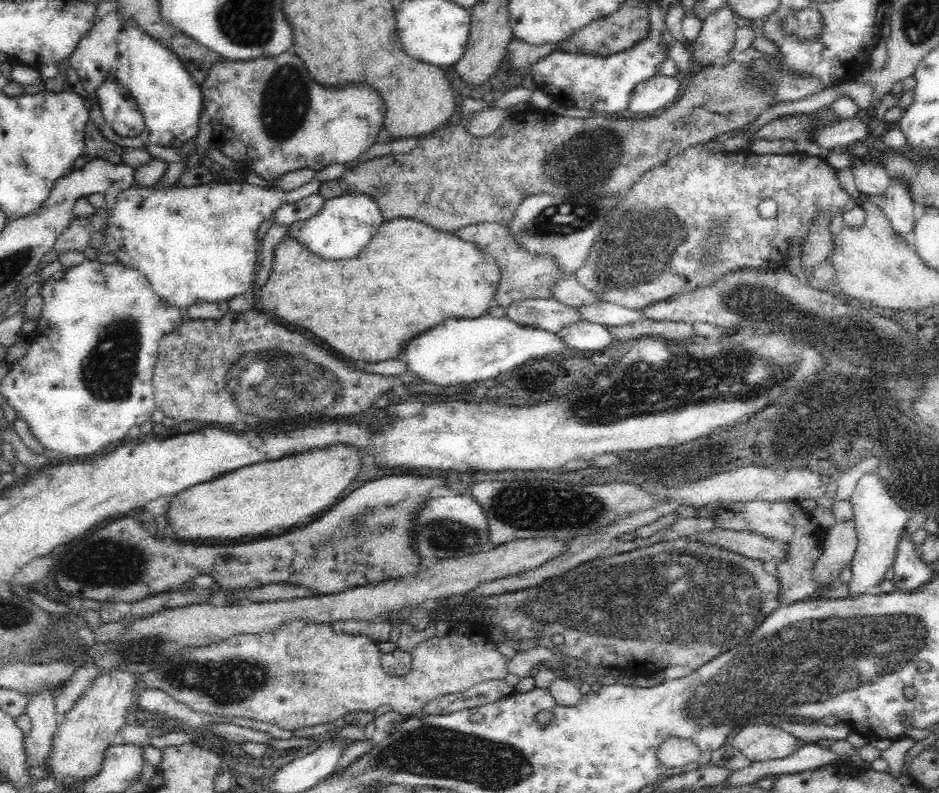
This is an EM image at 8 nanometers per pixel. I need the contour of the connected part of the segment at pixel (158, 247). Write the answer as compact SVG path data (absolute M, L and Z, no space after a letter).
M372 144L362 154L344 164L330 164L317 171L316 176L290 192L274 191L247 183L207 183L190 187L161 186L159 189L130 187L118 196L111 218L106 226L105 252L118 257L119 264L139 270L148 281L157 296L180 309L196 303L228 303L240 294L248 293L252 288L256 273L256 234L260 224L271 218L274 210L283 204L298 202L301 198L318 192L320 182L334 180L350 168L390 153L390 144Z

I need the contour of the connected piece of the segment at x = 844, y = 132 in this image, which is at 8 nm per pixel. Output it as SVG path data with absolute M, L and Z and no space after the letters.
M855 116L853 119L838 121L820 129L813 138L822 148L836 151L842 147L864 142L871 132L869 127Z

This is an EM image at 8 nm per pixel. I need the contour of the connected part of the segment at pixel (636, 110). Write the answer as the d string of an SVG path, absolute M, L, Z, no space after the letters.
M656 73L643 83L636 84L626 109L632 114L655 114L678 96L678 88L680 85L674 76Z

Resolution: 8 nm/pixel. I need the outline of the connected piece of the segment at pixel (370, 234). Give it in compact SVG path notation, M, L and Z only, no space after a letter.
M347 193L338 198L324 201L322 210L302 221L294 222L287 228L287 238L294 238L309 252L323 260L352 260L371 244L379 227L384 223L376 201L365 194Z

